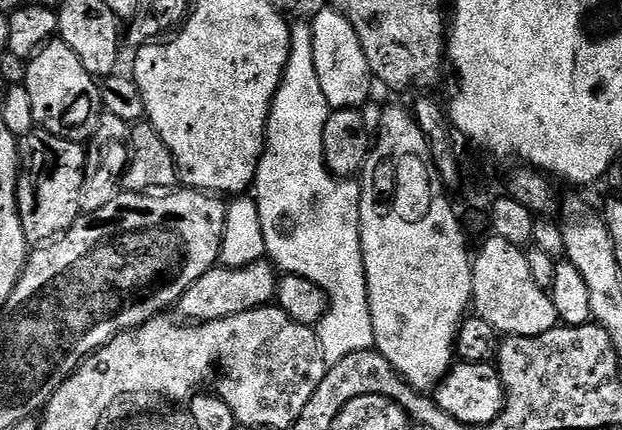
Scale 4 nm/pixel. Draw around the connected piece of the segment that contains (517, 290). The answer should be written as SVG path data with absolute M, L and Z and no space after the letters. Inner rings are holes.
M488 236L484 247L475 251L472 263L472 301L474 314L486 320L500 336L538 336L558 324L552 295L538 288L530 272L528 254L510 240Z

